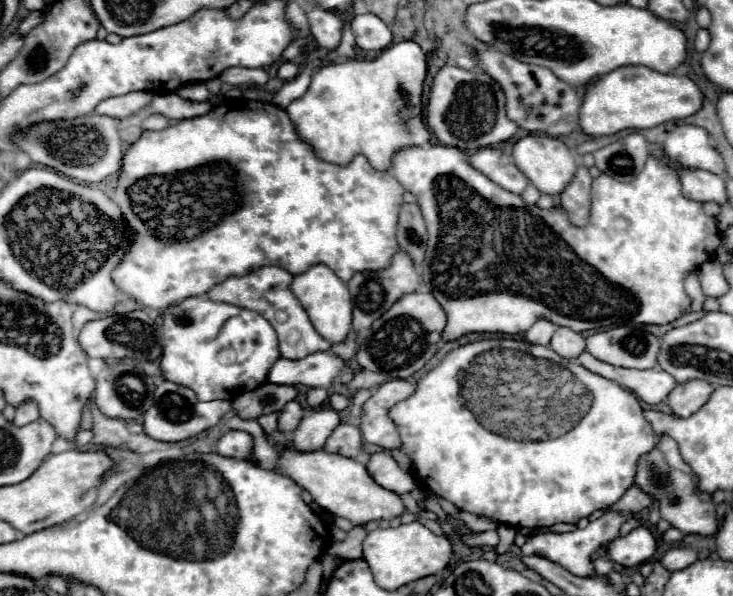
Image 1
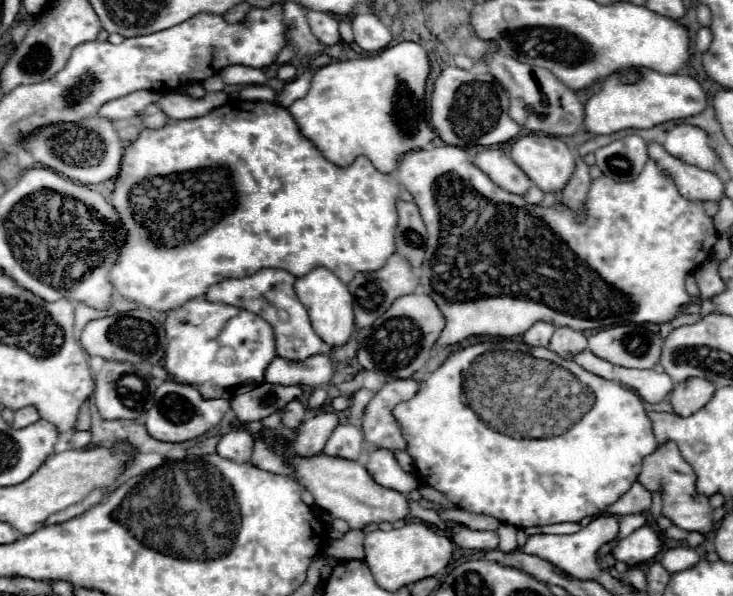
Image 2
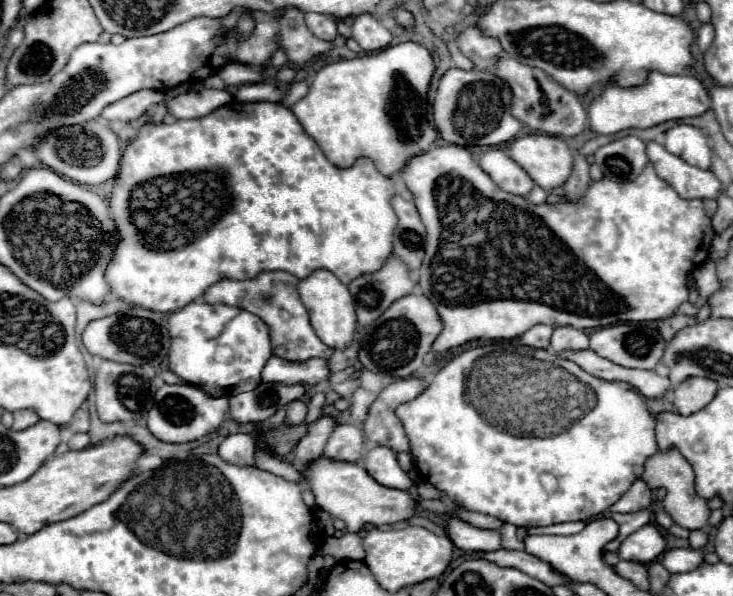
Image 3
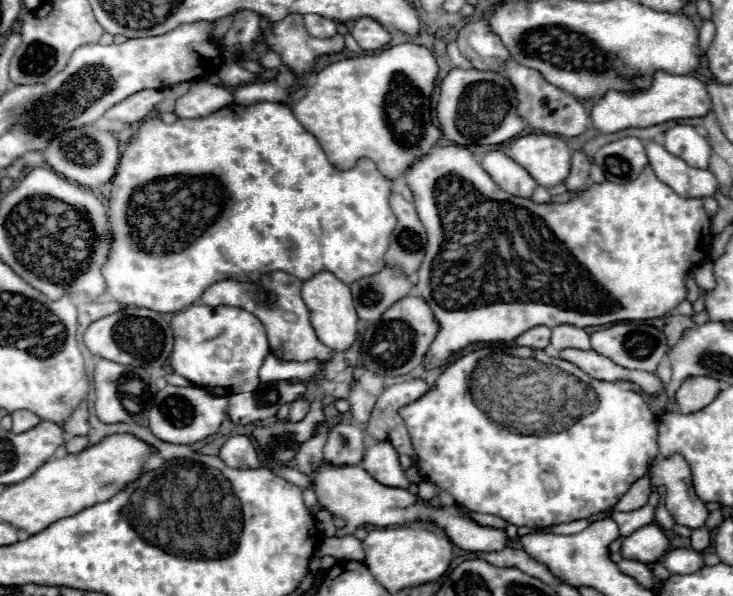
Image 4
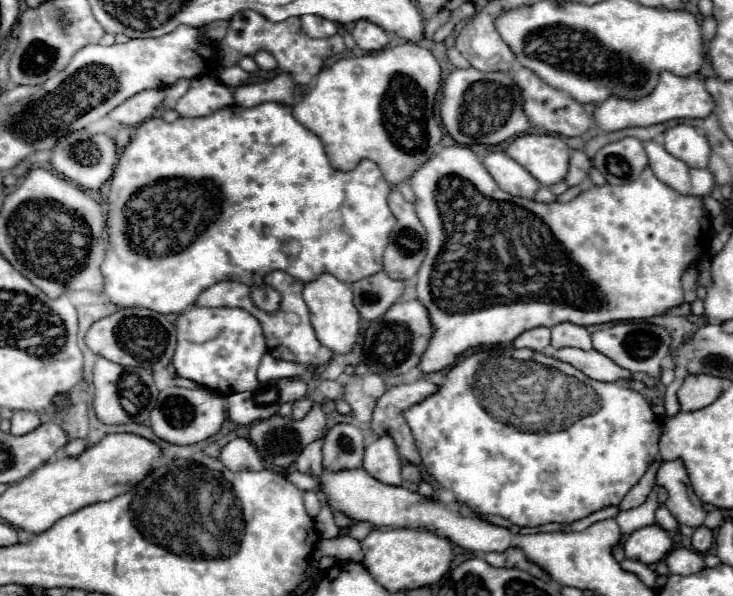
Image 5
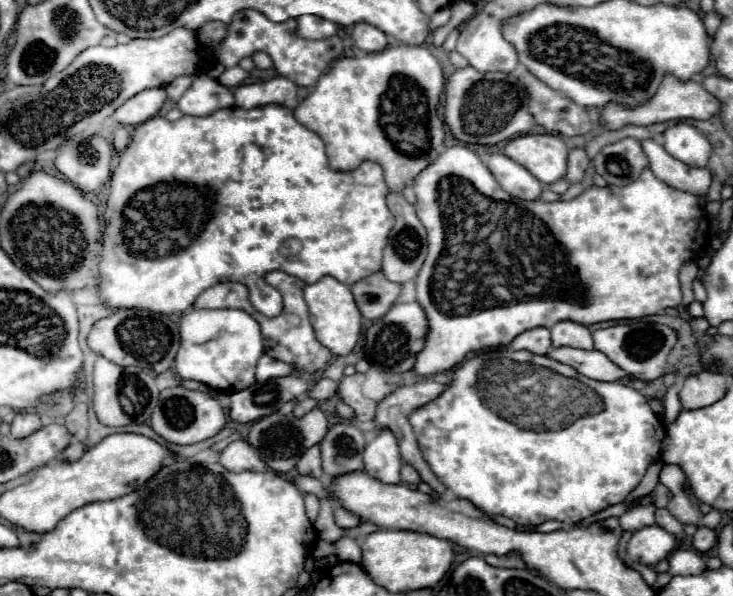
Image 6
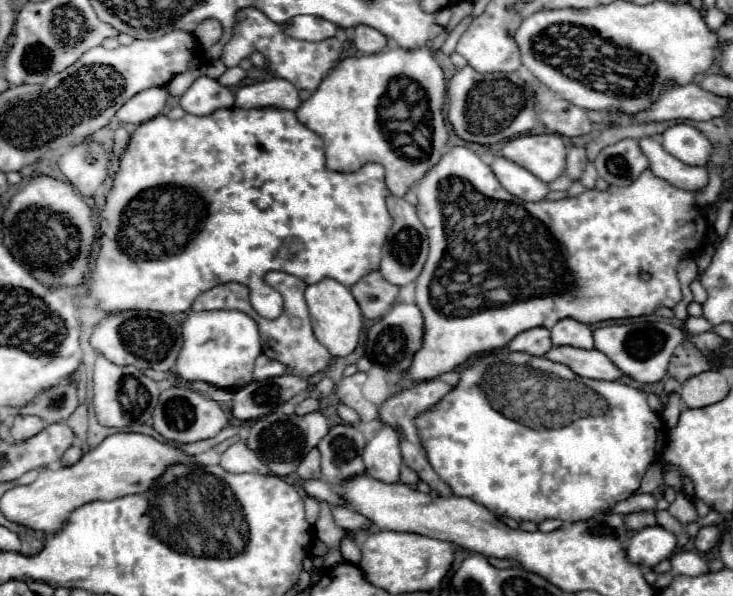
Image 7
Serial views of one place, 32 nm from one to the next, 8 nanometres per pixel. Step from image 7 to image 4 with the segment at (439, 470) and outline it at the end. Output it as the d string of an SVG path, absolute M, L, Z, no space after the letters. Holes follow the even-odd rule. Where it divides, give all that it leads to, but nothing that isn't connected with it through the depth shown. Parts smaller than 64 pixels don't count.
M512 346L512 348L506 348L506 352L518 358L534 358L544 364L554 364L562 372L576 376L582 384L588 384L588 388L596 392L596 400L600 400L600 404L596 404L596 412L588 412L588 416L580 416L580 420L576 420L572 428L564 428L564 432L552 432L542 436L516 434L496 424L494 420L490 420L476 406L470 394L470 380L478 360L482 358L482 350L472 352L468 356L462 356L450 362L442 372L442 376L432 386L432 392L424 394L420 400L400 410L400 416L408 426L412 444L420 458L418 466L422 474L438 488L450 492L456 504L464 506L466 510L494 514L508 520L514 526L540 528L540 526L564 524L564 522L588 518L592 514L598 514L616 506L618 500L628 492L628 488L648 472L648 462L652 462L654 456L658 456L658 442L656 442L658 422L652 410L648 408L646 400L634 390L624 390L622 383L594 380L574 364L560 358L542 356L542 352L536 352L532 348Z

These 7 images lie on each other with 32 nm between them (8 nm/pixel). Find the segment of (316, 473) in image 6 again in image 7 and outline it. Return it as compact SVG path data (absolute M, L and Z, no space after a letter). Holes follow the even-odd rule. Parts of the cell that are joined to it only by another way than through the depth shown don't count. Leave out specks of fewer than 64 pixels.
M316 448L300 462L298 476L300 476L300 480L318 480L320 478L320 454L316 452Z

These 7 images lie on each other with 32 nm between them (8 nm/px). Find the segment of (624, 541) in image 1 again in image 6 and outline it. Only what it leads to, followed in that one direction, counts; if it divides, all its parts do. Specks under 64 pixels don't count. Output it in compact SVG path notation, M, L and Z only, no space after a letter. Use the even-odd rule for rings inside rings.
M646 526L632 534L626 554L632 562L656 566L660 560L666 560L676 548L676 538L660 526Z

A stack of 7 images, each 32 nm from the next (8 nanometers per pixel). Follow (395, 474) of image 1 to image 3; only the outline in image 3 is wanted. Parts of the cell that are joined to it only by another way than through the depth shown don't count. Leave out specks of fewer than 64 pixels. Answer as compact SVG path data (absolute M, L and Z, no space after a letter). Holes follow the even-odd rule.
M372 446L366 454L364 468L382 486L398 490L410 490L414 486L408 474L400 468L396 452L392 452L388 446Z

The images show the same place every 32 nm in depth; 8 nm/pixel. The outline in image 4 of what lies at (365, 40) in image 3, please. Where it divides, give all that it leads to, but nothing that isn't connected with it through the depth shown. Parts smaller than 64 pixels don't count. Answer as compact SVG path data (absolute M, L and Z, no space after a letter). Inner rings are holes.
M360 18L354 22L352 36L358 42L358 46L366 52L380 50L390 42L390 32L384 26L380 26L376 20L368 18Z

